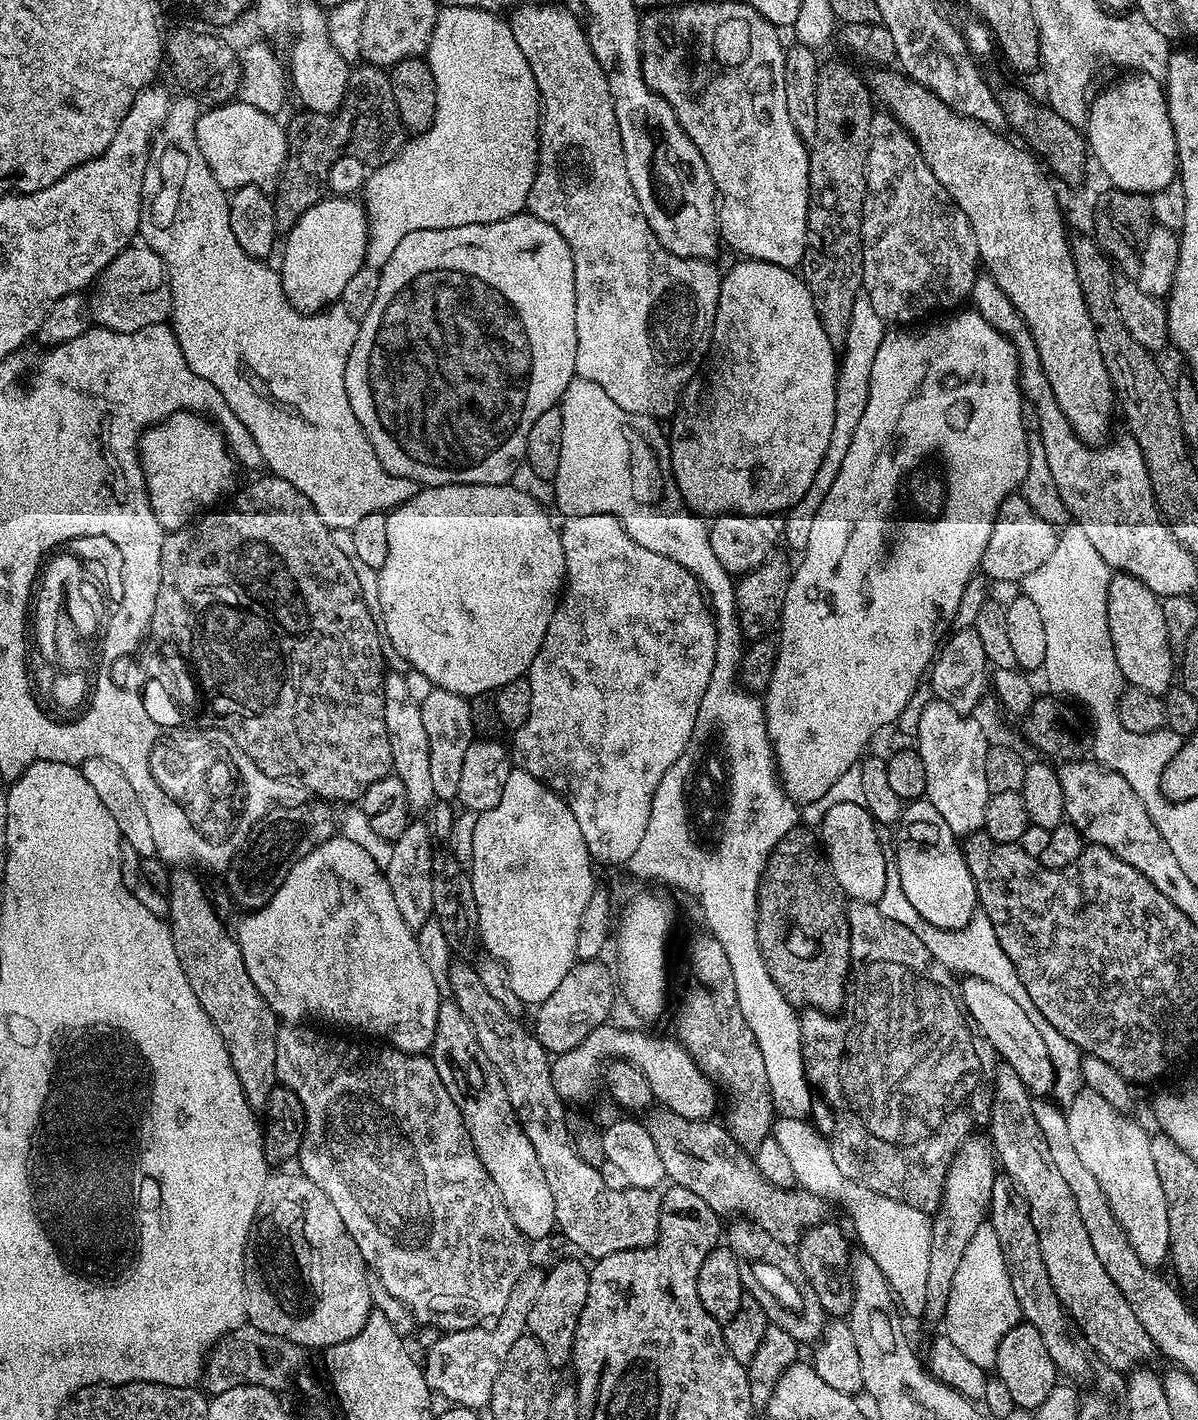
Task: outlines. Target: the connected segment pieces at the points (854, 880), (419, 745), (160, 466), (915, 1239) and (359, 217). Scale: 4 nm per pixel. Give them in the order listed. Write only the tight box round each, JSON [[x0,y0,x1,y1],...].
[[818,802,886,904],[384,671,434,813],[139,410,238,533],[771,1116,929,1298],[278,195,368,313]]

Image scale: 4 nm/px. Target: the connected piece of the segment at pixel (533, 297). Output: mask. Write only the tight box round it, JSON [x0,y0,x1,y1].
[344,214,577,486]

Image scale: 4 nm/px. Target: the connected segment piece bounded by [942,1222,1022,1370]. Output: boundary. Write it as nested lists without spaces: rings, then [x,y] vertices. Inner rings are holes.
[[[985,1222],[974,1230],[974,1236],[962,1254],[962,1262],[958,1262],[958,1270],[954,1270],[943,1327],[948,1327],[945,1329],[950,1342],[954,1342],[954,1346],[958,1346],[958,1350],[962,1350],[970,1362],[992,1370],[996,1366],[1002,1338],[1021,1320],[1018,1298],[1014,1298],[1014,1290],[1010,1290],[1010,1278],[1006,1274],[998,1234],[994,1234],[991,1223]]]

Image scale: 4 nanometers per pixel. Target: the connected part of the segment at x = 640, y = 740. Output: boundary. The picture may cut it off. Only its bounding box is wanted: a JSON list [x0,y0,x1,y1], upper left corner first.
[510,516,716,866]

